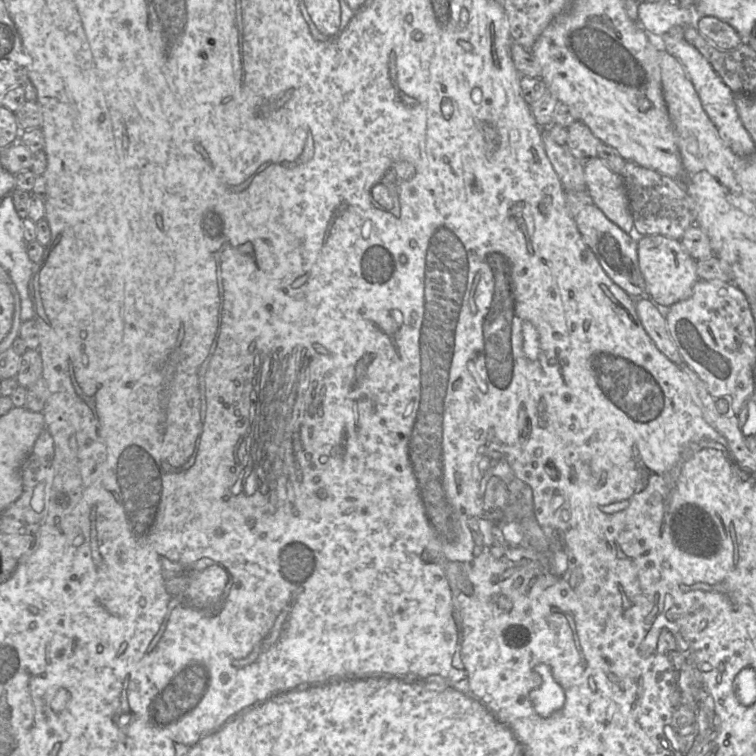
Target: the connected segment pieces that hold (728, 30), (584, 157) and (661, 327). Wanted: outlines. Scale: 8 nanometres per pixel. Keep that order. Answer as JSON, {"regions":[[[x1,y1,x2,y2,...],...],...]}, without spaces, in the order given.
{"regions":[[[697,17,695,28,705,39,721,50,733,50,742,44,737,31,716,17]],[[582,121,574,122,568,128,567,147,570,153,583,165,598,158,598,148,602,141,593,135]],[[649,297,633,299,636,314,649,338,671,362,682,365,683,359,668,332,665,315,669,307,658,307]]]}

